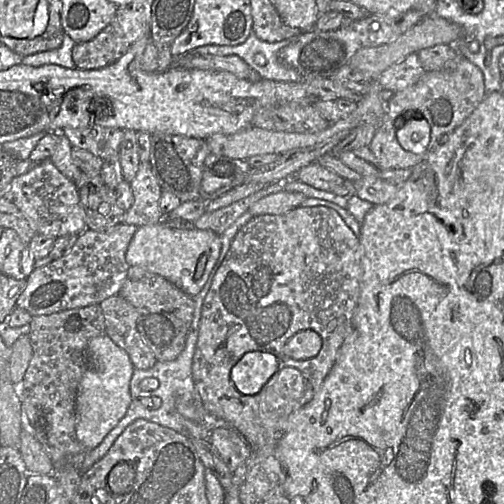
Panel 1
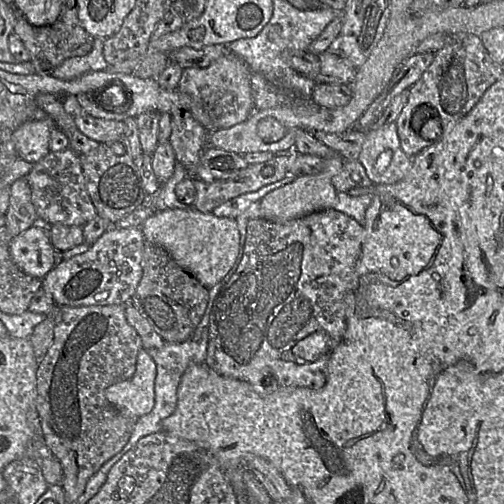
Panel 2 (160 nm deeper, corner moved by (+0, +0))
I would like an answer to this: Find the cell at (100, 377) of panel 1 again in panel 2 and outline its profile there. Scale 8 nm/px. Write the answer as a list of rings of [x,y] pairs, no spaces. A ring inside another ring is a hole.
[[[146,350],[137,355],[134,375],[109,386],[105,390],[107,400],[124,416],[140,418],[155,405],[156,364]]]

